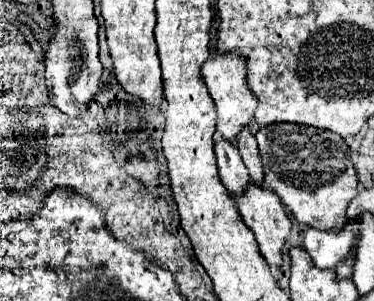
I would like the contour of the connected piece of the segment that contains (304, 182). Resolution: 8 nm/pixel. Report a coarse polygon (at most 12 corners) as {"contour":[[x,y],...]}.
{"contour":[[262,126],[264,180],[294,218],[346,224],[358,178],[344,138]]}

